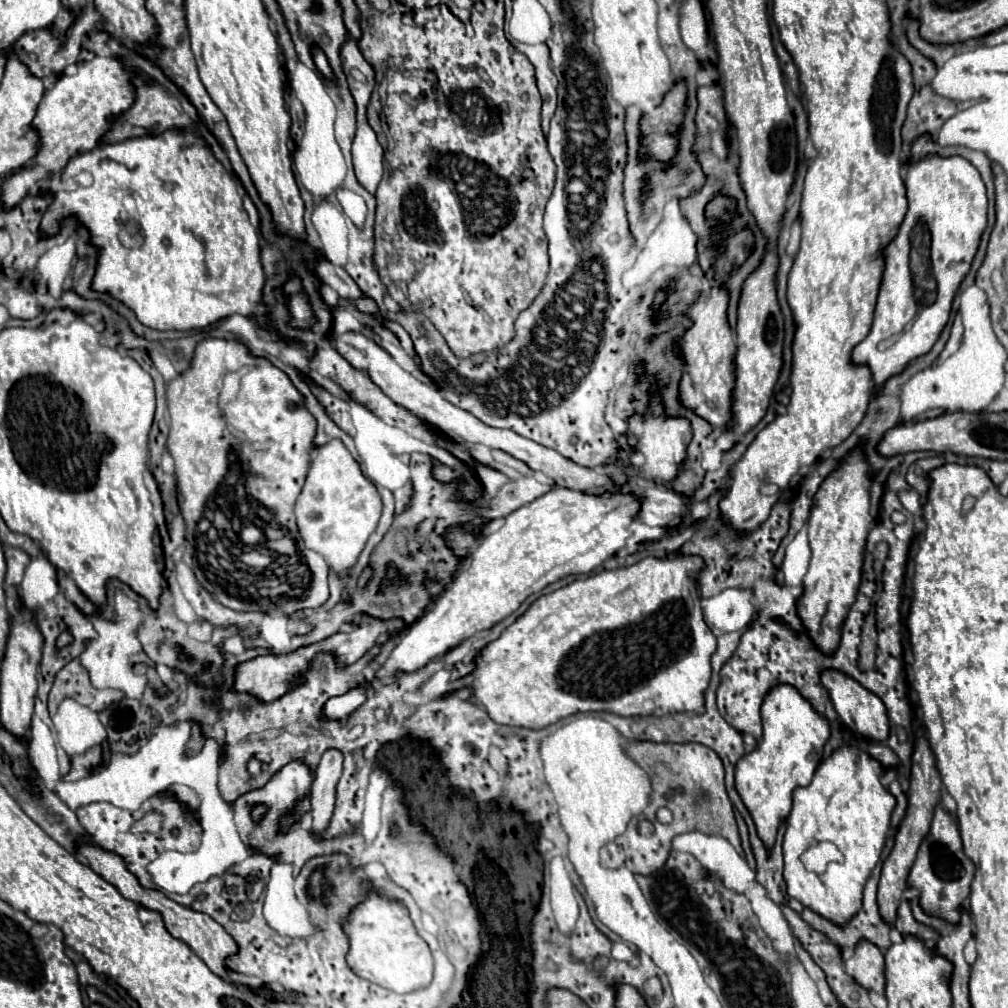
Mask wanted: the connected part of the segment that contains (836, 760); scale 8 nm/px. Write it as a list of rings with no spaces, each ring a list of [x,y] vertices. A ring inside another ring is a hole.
[[[842,746],[818,764],[808,786],[796,788],[792,812],[784,834],[784,882],[788,896],[802,902],[812,912],[844,926],[862,908],[862,890],[870,872],[880,862],[880,854],[890,828],[894,796],[880,784],[882,766],[858,746]],[[818,842],[832,842],[844,854],[844,864],[834,864],[828,874],[806,872],[800,856]]]

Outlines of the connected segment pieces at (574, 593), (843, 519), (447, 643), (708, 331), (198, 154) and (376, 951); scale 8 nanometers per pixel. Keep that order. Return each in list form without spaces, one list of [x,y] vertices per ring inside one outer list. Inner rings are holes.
[[[670,554],[666,558],[654,558],[648,556],[632,566],[606,570],[596,576],[576,580],[552,594],[544,594],[538,600],[534,600],[528,610],[516,618],[514,624],[510,624],[494,642],[486,644],[474,658],[474,670],[472,670],[472,700],[478,706],[484,706],[488,716],[496,724],[506,726],[522,726],[530,730],[540,730],[550,724],[556,724],[558,720],[578,714],[578,712],[612,712],[618,716],[666,716],[676,712],[702,712],[704,704],[704,690],[710,680],[710,658],[716,652],[716,638],[706,626],[702,618],[700,608],[700,594],[698,594],[698,574],[704,570],[704,560],[700,556],[682,556],[682,554]]]
[[[856,448],[838,470],[834,470],[816,492],[816,504],[808,522],[808,544],[812,550],[808,572],[802,580],[804,592],[796,602],[796,612],[812,638],[814,646],[832,656],[840,644],[842,622],[848,616],[850,606],[856,600],[858,586],[862,580],[862,560],[868,530],[874,524],[870,506],[872,478],[868,464]]]
[[[552,488],[538,500],[534,500],[528,506],[522,506],[508,514],[504,518],[504,524],[492,532],[480,538],[478,546],[468,554],[466,566],[462,566],[452,580],[452,586],[444,590],[434,602],[434,608],[426,614],[422,614],[400,638],[398,644],[394,644],[386,656],[384,662],[378,664],[374,678],[380,680],[380,684],[392,684],[396,682],[398,672],[416,672],[424,668],[430,660],[446,654],[448,650],[462,644],[466,638],[492,628],[494,624],[502,622],[506,616],[516,612],[520,604],[540,590],[544,590],[548,584],[562,580],[572,574],[588,574],[594,568],[598,568],[606,558],[610,558],[616,550],[620,550],[626,540],[630,538],[630,524],[636,518],[640,508],[638,496],[630,494],[606,494],[606,496],[586,496],[576,490],[568,488]]]
[[[722,284],[714,286],[710,296],[702,292],[686,312],[692,326],[678,340],[678,348],[686,362],[678,384],[678,402],[716,428],[724,428],[730,420],[730,388],[734,386],[734,336],[726,316],[728,300],[730,294]]]
[[[172,128],[172,130],[164,130],[158,136],[138,136],[138,138],[130,138],[124,142],[116,142],[116,144],[106,144],[106,146],[98,146],[82,156],[74,156],[74,174],[78,172],[92,172],[92,186],[88,188],[78,188],[74,192],[56,192],[54,200],[50,204],[50,208],[46,210],[42,224],[40,224],[40,236],[48,238],[58,234],[60,224],[64,218],[74,216],[88,232],[90,232],[90,244],[98,248],[98,260],[96,260],[96,274],[92,278],[92,290],[102,292],[102,294],[110,294],[112,298],[120,300],[124,306],[128,306],[130,310],[134,310],[136,318],[148,326],[148,328],[156,328],[156,330],[194,330],[194,328],[204,328],[208,324],[214,324],[226,316],[232,314],[242,314],[242,316],[254,316],[262,326],[266,324],[266,306],[260,302],[262,300],[262,286],[264,286],[264,270],[260,264],[260,246],[258,246],[258,234],[256,228],[250,224],[248,220],[248,212],[244,210],[242,198],[236,190],[236,182],[234,176],[220,164],[220,160],[216,160],[216,156],[212,154],[212,148],[208,146],[208,142],[192,128]]]
[[[370,892],[368,900],[354,908],[344,930],[350,938],[348,964],[360,978],[366,978],[398,994],[430,984],[434,970],[430,948],[416,934],[416,928],[408,918],[408,910],[400,902],[388,902],[382,896]]]

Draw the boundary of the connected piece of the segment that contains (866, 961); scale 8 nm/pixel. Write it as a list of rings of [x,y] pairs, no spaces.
[[[862,940],[852,958],[844,962],[844,970],[868,992],[884,994],[884,956],[878,948],[874,948],[874,944],[866,944],[866,940]]]

